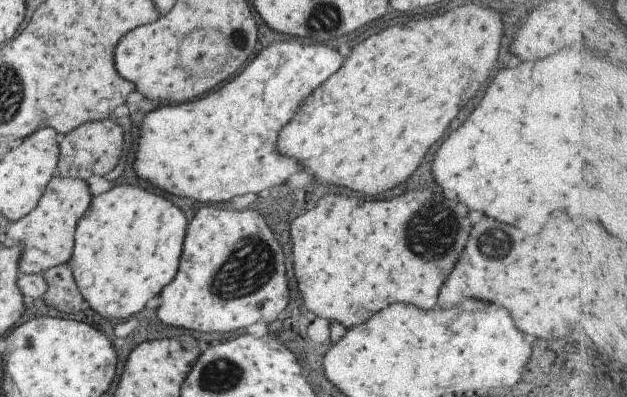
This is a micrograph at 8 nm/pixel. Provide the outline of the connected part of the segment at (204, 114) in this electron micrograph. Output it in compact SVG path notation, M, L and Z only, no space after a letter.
M288 40L267 46L250 59L236 78L222 84L204 98L162 106L148 112L140 122L136 154L132 162L134 174L162 192L198 202L226 202L246 192L260 192L272 186L280 186L286 178L300 171L300 165L274 152L276 134L294 116L300 102L304 102L304 98L316 86L332 76L340 64L342 58L338 52L322 44L302 44Z

